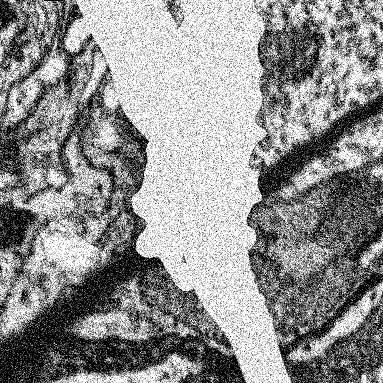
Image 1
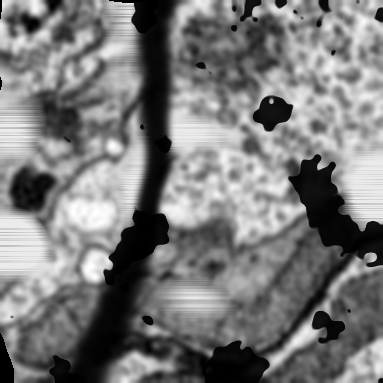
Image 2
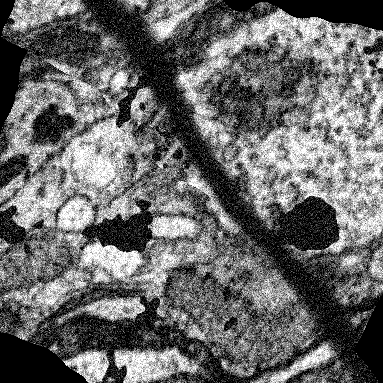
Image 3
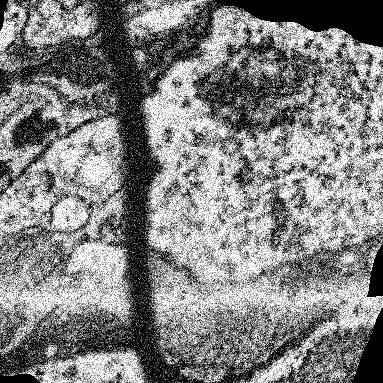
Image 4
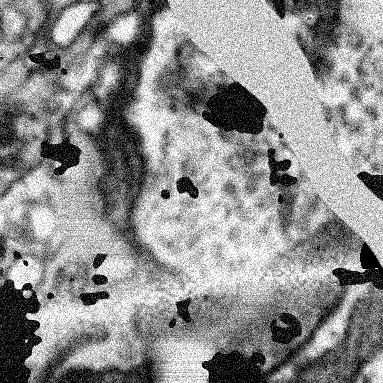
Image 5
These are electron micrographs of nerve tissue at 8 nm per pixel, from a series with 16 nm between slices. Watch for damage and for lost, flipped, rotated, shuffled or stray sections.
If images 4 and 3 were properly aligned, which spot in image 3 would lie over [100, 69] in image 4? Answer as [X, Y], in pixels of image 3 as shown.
[93, 42]

